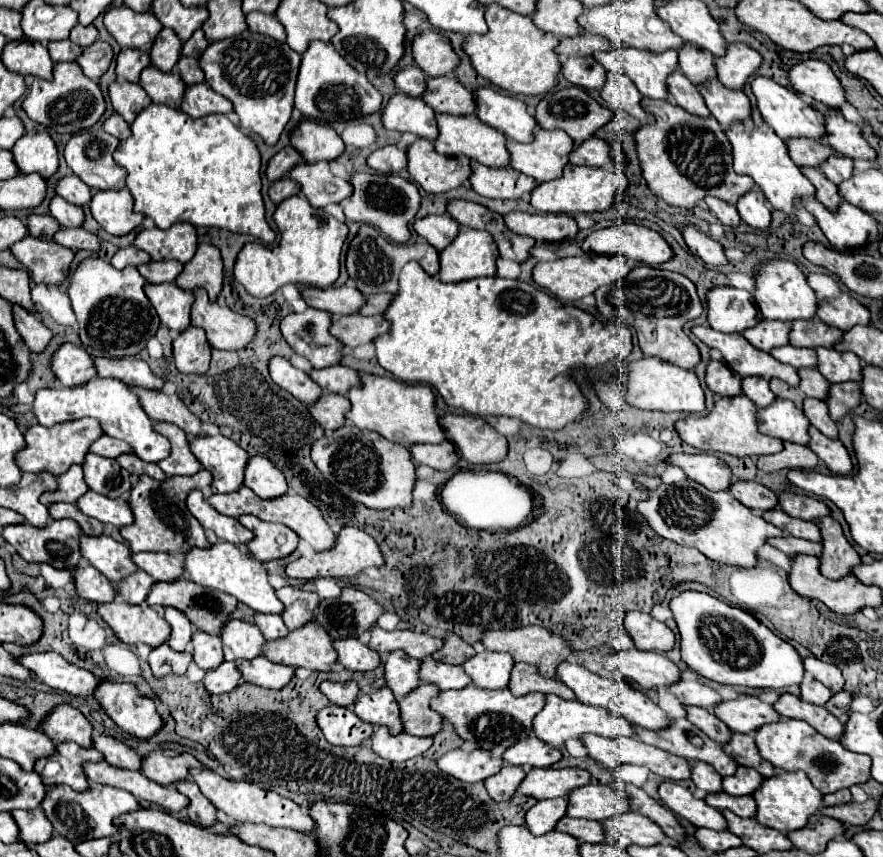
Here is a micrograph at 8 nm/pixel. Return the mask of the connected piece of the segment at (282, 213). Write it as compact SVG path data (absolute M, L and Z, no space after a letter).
M292 196L292 198L284 200L274 212L274 222L278 226L278 232L282 234L278 246L264 248L262 244L246 244L238 254L238 260L234 266L234 278L246 288L246 292L256 298L266 298L266 296L274 294L278 288L282 288L284 284L314 286L314 288L332 286L340 276L340 254L342 254L342 246L348 238L348 226L344 222L336 220L334 216L326 214L320 208L312 208L304 196Z

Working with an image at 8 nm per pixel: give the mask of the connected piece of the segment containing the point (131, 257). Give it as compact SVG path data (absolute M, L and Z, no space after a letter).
M130 246L130 248L122 248L114 254L114 258L110 260L110 264L116 270L122 270L126 266L140 266L140 264L148 264L152 258L148 254L144 254L140 248Z

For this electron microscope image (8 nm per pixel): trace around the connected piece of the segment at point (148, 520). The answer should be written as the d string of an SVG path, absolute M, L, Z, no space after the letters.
M204 468L192 476L170 476L162 482L156 482L150 476L142 474L138 482L132 486L130 498L128 498L128 506L132 506L134 522L132 526L120 528L120 534L130 544L132 552L152 550L152 552L182 552L184 554L184 550L190 550L192 546L206 548L208 540L204 536L204 528L188 512L186 496L194 488L208 488L210 482L212 482L212 476Z

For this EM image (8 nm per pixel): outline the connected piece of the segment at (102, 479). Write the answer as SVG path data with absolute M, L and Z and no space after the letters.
M88 454L88 458L84 458L82 470L88 488L108 498L120 498L132 486L130 474L112 458Z

